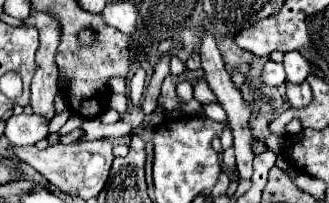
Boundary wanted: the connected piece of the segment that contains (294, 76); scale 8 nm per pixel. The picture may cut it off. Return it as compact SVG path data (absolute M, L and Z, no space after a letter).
M292 50L292 52L286 52L284 54L284 68L286 68L286 74L288 74L288 82L294 82L294 84L302 84L308 74L312 72L312 64L300 56L300 52Z

